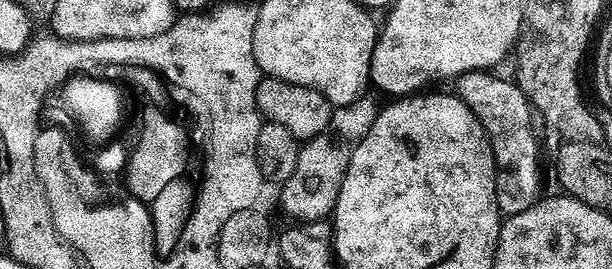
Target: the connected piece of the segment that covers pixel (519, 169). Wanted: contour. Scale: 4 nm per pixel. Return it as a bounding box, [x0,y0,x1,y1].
[455,70,541,216]

